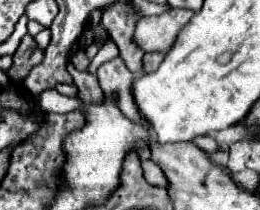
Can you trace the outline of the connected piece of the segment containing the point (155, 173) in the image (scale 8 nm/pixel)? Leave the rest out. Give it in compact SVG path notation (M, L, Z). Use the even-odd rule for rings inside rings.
M144 161L142 163L142 169L144 169L144 177L156 185L156 187L168 187L168 181L166 181L166 175L164 171L154 163L154 161Z

